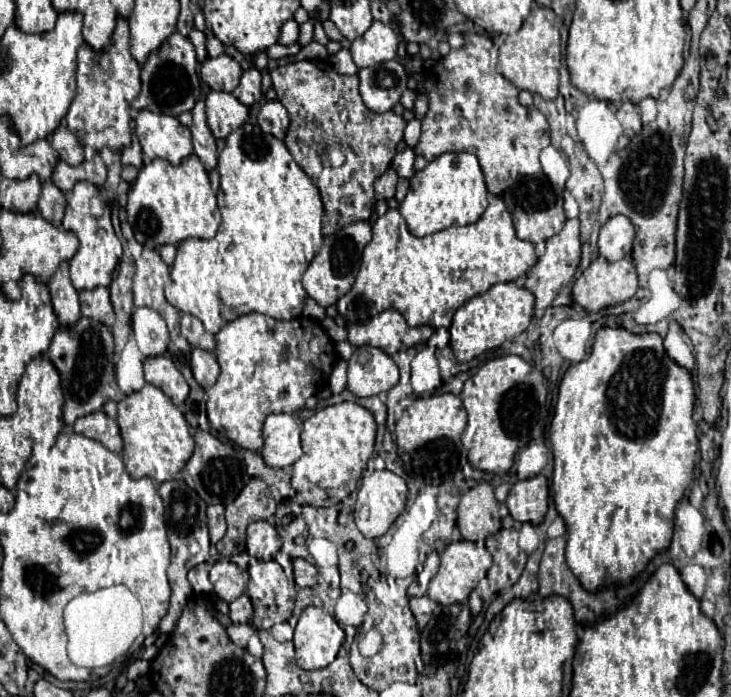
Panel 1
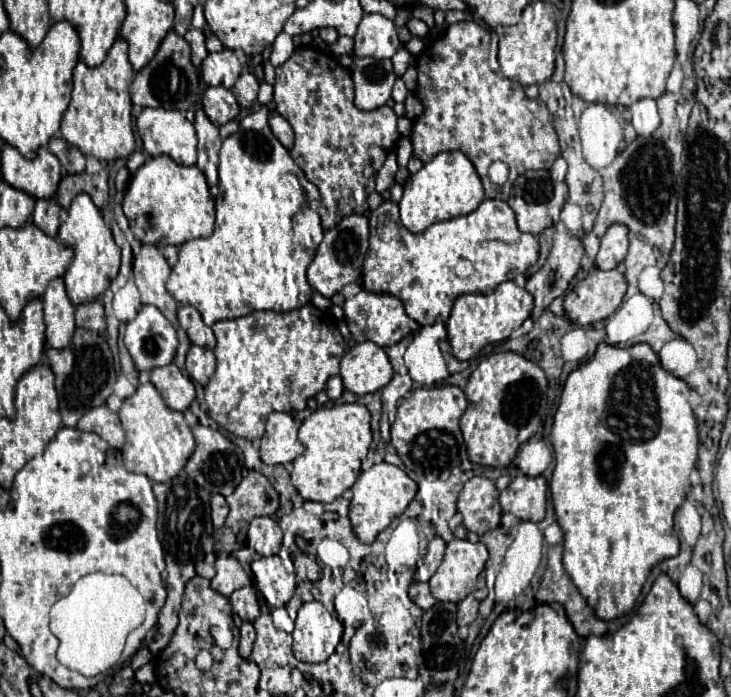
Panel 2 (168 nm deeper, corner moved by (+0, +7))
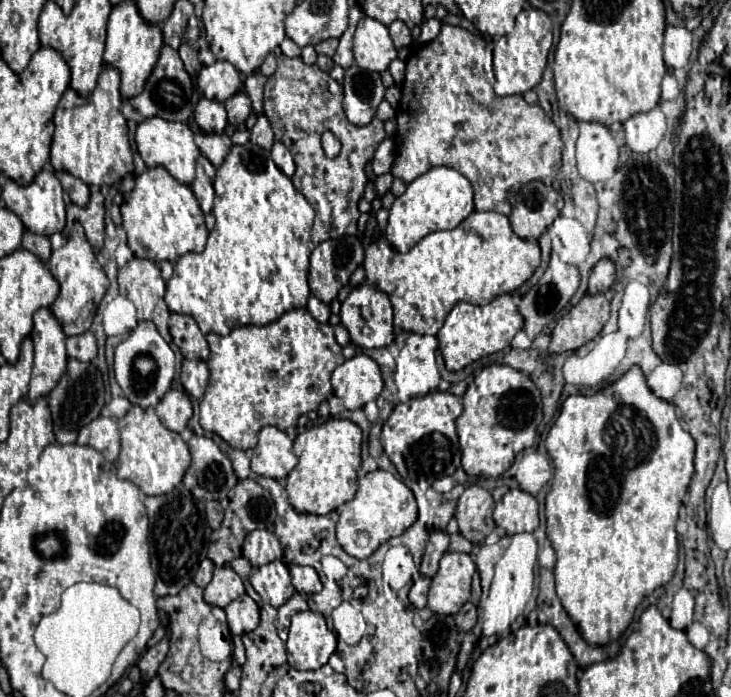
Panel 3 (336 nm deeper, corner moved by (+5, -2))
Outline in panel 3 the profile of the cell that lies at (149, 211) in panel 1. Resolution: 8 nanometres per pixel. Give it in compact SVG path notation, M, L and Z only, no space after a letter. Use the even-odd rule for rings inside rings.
M162 166L148 168L144 174L136 176L136 186L130 192L126 204L120 206L120 212L128 246L138 258L176 262L182 254L202 252L206 246L208 228L194 192L188 184L174 180Z

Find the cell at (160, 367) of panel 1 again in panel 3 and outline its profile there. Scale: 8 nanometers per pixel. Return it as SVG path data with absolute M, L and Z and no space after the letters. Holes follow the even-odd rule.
M168 390L158 406L156 406L156 414L160 418L160 422L174 432L182 432L192 416L192 404L190 404L190 396L186 392L178 392L178 390Z

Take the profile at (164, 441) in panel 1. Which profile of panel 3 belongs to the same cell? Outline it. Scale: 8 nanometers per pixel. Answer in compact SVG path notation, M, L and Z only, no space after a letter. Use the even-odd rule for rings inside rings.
M132 406L126 416L118 418L118 430L122 438L122 450L116 466L118 478L134 482L148 496L168 494L182 482L182 476L190 466L190 450L178 432L162 426L154 408L142 410L140 406Z

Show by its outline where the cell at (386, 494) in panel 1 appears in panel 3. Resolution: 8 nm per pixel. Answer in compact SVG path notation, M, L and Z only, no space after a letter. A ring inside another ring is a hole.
M374 470L360 478L356 496L340 506L340 520L336 526L340 546L354 558L368 558L380 544L400 536L418 516L416 500L410 488L386 470Z

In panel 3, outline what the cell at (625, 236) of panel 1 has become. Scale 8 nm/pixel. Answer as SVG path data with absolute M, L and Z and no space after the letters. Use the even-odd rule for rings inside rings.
M610 258L598 260L592 274L590 274L588 294L608 292L614 286L614 280L616 280L616 264Z

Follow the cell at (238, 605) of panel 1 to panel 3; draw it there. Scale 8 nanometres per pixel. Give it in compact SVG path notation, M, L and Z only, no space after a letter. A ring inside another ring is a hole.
M244 594L242 598L236 598L224 610L228 614L228 624L232 634L242 636L246 632L252 632L260 622L260 608L248 594Z

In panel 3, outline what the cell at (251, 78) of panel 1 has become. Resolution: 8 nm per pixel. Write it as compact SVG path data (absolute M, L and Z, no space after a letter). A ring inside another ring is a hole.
M238 92L238 94L230 96L224 102L224 106L228 112L228 122L232 126L242 126L252 112L252 102L250 102L250 96L246 92Z

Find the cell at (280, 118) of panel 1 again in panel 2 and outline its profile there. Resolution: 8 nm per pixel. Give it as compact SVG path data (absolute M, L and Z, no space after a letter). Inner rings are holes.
M277 111L269 113L269 125L271 125L273 135L281 141L281 145L291 151L293 149L293 129L291 129L291 125Z

